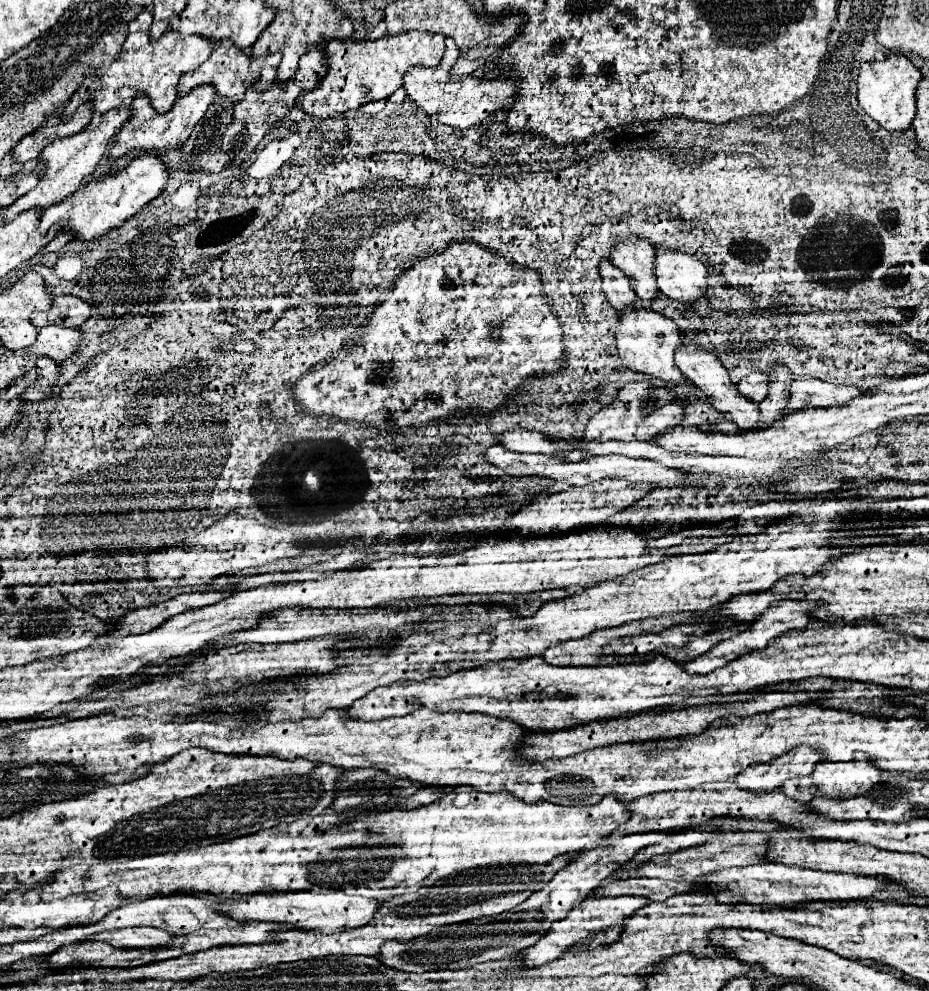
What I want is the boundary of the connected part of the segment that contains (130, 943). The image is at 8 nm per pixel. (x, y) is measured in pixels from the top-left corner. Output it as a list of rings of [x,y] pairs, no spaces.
[[[126,928],[126,930],[112,930],[100,932],[88,938],[90,942],[108,942],[116,948],[154,948],[164,946],[172,940],[168,932],[156,928]]]

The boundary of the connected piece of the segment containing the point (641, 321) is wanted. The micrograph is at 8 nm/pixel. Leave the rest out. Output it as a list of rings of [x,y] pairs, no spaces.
[[[628,306],[622,310],[620,324],[616,326],[616,348],[622,364],[634,372],[658,376],[664,382],[682,380],[682,372],[674,364],[674,350],[680,344],[680,338],[680,330],[670,318],[642,306]]]

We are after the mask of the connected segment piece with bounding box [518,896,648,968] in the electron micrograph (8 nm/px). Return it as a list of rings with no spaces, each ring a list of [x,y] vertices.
[[[590,896],[584,902],[580,902],[580,906],[574,906],[566,918],[552,922],[552,928],[534,946],[522,950],[518,956],[524,960],[524,968],[536,968],[542,966],[544,962],[556,960],[560,954],[564,954],[564,950],[568,950],[568,946],[572,946],[572,942],[588,938],[588,934],[596,934],[596,942],[606,942],[606,940],[612,942],[612,938],[620,934],[620,922],[624,922],[624,918],[630,918],[640,906],[644,906],[644,902],[648,902],[644,896],[618,896],[618,898]]]

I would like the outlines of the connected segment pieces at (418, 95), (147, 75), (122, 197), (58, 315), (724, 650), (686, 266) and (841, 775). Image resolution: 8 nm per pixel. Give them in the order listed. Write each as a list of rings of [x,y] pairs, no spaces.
[[[446,38],[446,54],[440,62],[438,68],[412,68],[406,76],[404,76],[404,88],[408,92],[410,100],[416,100],[416,104],[430,116],[434,114],[442,114],[444,122],[452,122],[452,126],[456,124],[456,128],[470,128],[474,124],[482,124],[484,118],[488,118],[488,114],[496,114],[498,104],[498,94],[500,90],[496,88],[496,84],[490,78],[490,70],[482,72],[482,74],[468,74],[468,76],[460,76],[456,80],[450,78],[450,68],[456,64],[460,56],[460,48],[452,42],[452,38]]]
[[[142,10],[132,22],[130,22],[130,32],[126,36],[122,54],[124,60],[130,62],[132,60],[132,72],[136,74],[136,86],[132,84],[132,88],[142,88],[142,94],[146,94],[152,102],[152,106],[158,112],[166,112],[168,108],[174,106],[176,98],[178,98],[178,90],[176,84],[180,80],[182,74],[186,74],[188,70],[198,68],[202,62],[206,62],[206,58],[212,54],[214,50],[214,42],[204,38],[204,36],[182,36],[180,32],[168,30],[160,36],[160,40],[152,40],[148,36],[152,24],[152,14],[148,10]]]
[[[146,152],[130,160],[130,164],[118,170],[116,174],[106,174],[106,176],[100,176],[98,180],[90,180],[82,184],[74,194],[58,202],[56,206],[50,206],[48,210],[44,210],[40,218],[40,228],[46,230],[52,224],[58,224],[64,220],[66,222],[64,228],[72,228],[78,234],[76,236],[78,240],[98,238],[110,232],[112,228],[118,228],[130,216],[142,210],[150,200],[154,200],[162,192],[166,182],[168,182],[168,164],[160,156]]]
[[[54,296],[52,298],[52,308],[48,312],[36,312],[30,316],[30,322],[36,328],[44,326],[66,326],[66,328],[76,328],[82,326],[90,318],[90,306],[78,298],[78,296]]]
[[[784,600],[784,602],[776,604],[776,606],[770,606],[756,622],[750,624],[748,630],[744,630],[744,632],[740,632],[740,634],[736,634],[736,636],[732,636],[732,638],[728,638],[728,640],[724,640],[724,642],[718,642],[718,644],[716,644],[712,650],[708,650],[704,656],[698,656],[698,658],[686,662],[686,664],[684,664],[684,670],[686,670],[688,674],[708,674],[708,672],[714,672],[716,668],[726,666],[728,662],[736,660],[736,658],[742,656],[742,654],[748,654],[748,652],[752,652],[752,650],[756,650],[756,648],[760,650],[760,648],[764,648],[764,646],[768,644],[768,640],[778,638],[778,636],[782,636],[782,634],[788,632],[788,630],[804,628],[804,626],[810,622],[810,614],[808,614],[810,608],[812,608],[812,606],[810,606],[808,602],[794,602],[794,600]]]
[[[656,250],[654,274],[658,278],[658,290],[672,300],[694,302],[702,296],[702,286],[708,278],[706,266],[686,252]]]
[[[868,756],[850,762],[818,762],[812,772],[818,792],[826,798],[852,798],[864,794],[882,782],[882,770]]]

